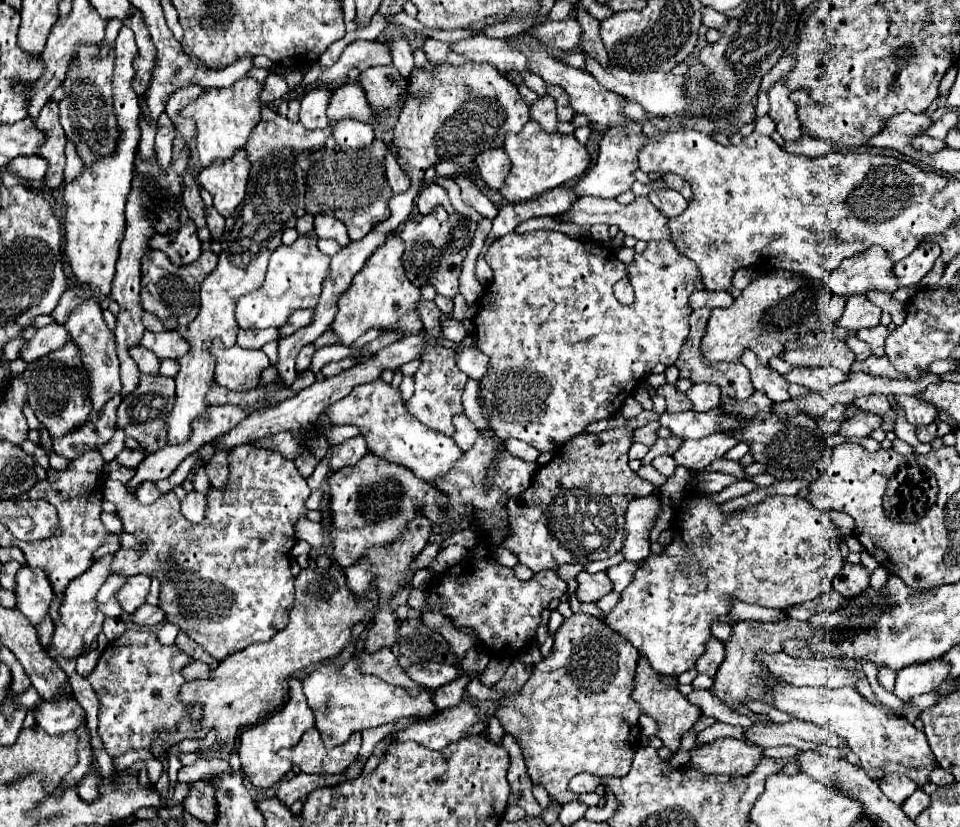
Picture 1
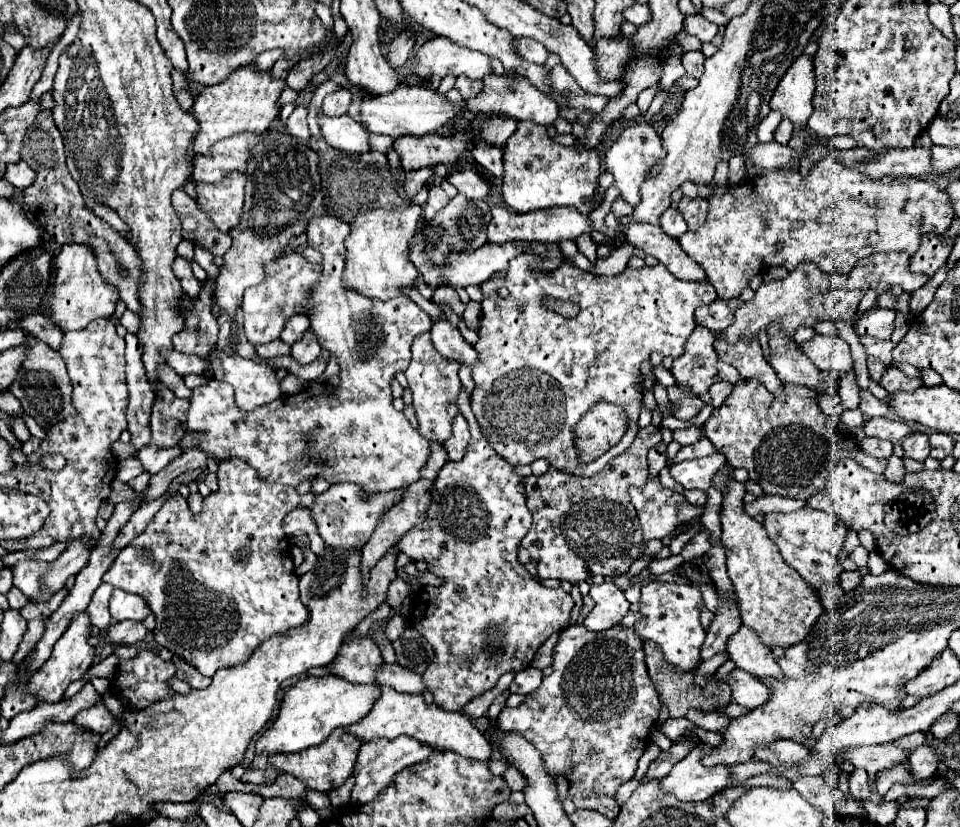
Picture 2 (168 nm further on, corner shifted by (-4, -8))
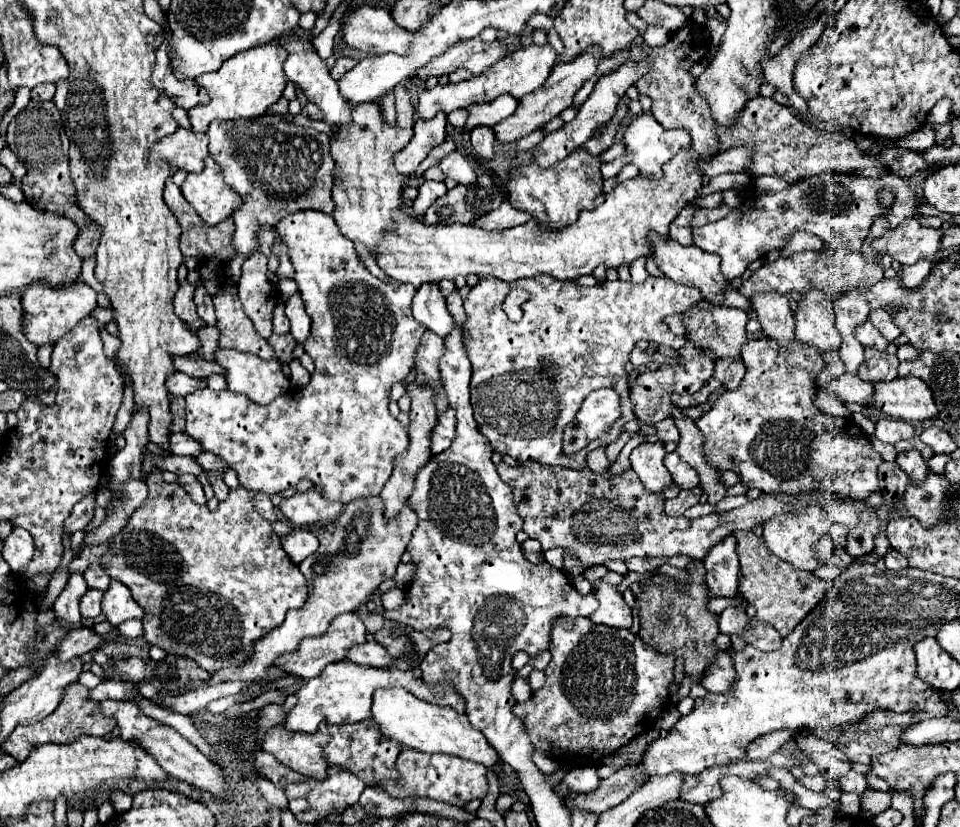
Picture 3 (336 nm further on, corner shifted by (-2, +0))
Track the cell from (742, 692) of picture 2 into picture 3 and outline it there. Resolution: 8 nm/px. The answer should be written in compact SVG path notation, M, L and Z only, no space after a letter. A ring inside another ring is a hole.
M719 652L715 666L711 666L711 674L707 674L707 678L703 678L703 686L705 686L709 692L727 694L727 692L733 690L735 676L737 676L737 672L735 672L731 654Z

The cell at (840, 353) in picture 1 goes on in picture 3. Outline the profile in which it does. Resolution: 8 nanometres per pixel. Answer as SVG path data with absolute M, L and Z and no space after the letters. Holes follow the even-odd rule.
M811 290L801 296L795 314L795 340L817 348L819 352L841 348L835 310L823 292Z

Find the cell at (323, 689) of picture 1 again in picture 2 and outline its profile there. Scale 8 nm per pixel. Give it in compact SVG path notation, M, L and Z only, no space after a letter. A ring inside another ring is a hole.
M381 686L381 698L375 702L373 710L357 724L347 728L353 736L371 742L375 738L395 740L397 736L411 736L417 738L421 744L431 746L433 750L441 752L457 752L463 758L487 762L493 754L491 744L487 738L459 712L445 712L435 704L425 704L419 694L399 694L389 686Z

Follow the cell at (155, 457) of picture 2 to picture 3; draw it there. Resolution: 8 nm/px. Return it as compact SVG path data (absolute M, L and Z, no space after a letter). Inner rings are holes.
M181 432L169 436L169 452L177 456L197 456L203 452L203 448L193 438L187 438L185 432Z

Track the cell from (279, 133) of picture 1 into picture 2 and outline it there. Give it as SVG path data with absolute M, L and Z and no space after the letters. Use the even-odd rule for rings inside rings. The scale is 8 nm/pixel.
M237 134L237 136L231 136L231 138L225 138L225 140L219 140L213 144L213 150L209 152L209 156L203 156L203 154L193 154L193 160L191 160L191 180L193 182L219 182L221 178L225 178L227 172L231 170L239 170L243 172L245 166L247 166L247 158L249 158L249 148L255 146L255 142L259 138L267 136L261 134Z

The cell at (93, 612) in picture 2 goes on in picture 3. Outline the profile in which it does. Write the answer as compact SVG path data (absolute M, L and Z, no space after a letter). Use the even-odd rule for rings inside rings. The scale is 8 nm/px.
M89 588L87 594L83 594L81 598L81 614L85 618L97 618L101 614L101 598L103 598L103 590L99 588Z

